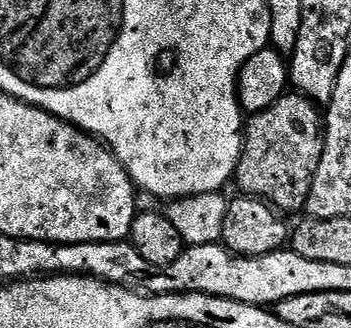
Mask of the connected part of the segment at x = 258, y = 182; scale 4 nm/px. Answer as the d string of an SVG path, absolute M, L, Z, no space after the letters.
M288 91L281 99L277 99L273 107L248 116L243 131L241 159L237 163L233 178L234 184L239 184L238 192L267 202L280 214L302 214L307 207L309 187L313 187L313 175L317 175L317 163L321 163L324 132L325 117L320 106L298 91Z

